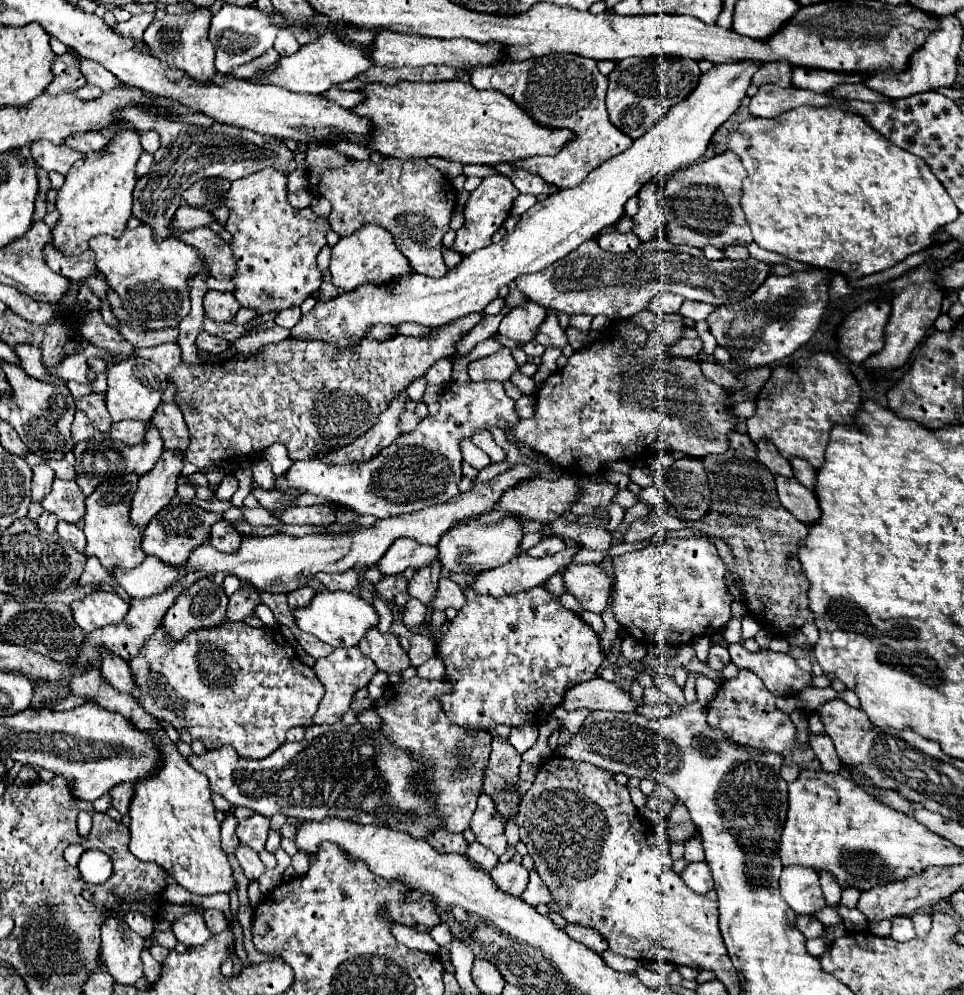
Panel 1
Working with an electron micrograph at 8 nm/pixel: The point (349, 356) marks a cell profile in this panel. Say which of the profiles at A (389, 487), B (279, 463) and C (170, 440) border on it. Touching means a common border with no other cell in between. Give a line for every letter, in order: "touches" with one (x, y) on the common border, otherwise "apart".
A: touches (308, 458)
B: touches (283, 446)
C: touches (187, 428)

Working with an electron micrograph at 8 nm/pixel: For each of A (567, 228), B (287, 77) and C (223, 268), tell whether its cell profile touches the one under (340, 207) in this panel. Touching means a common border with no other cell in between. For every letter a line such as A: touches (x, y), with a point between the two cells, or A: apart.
A: touches (430, 275)
B: apart
C: apart

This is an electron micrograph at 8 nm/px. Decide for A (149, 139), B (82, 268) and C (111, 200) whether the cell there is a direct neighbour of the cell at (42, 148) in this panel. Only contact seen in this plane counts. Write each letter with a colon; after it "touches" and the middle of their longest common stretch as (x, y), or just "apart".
A: apart
B: apart
C: touches (73, 164)

